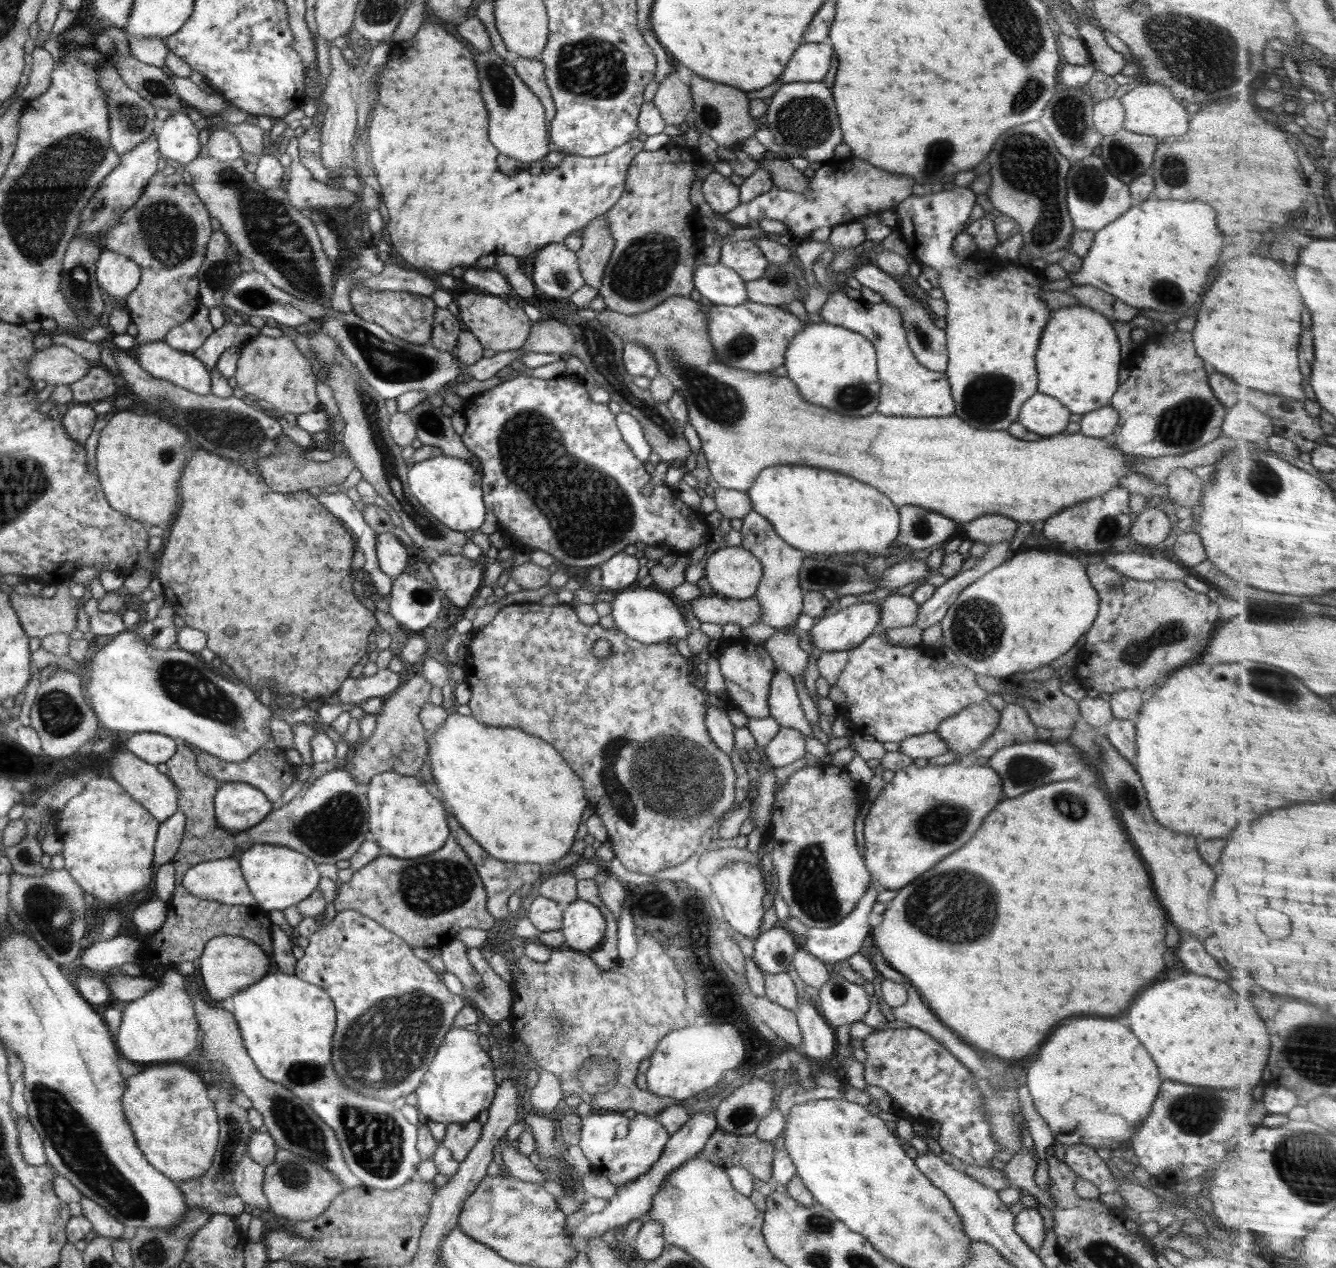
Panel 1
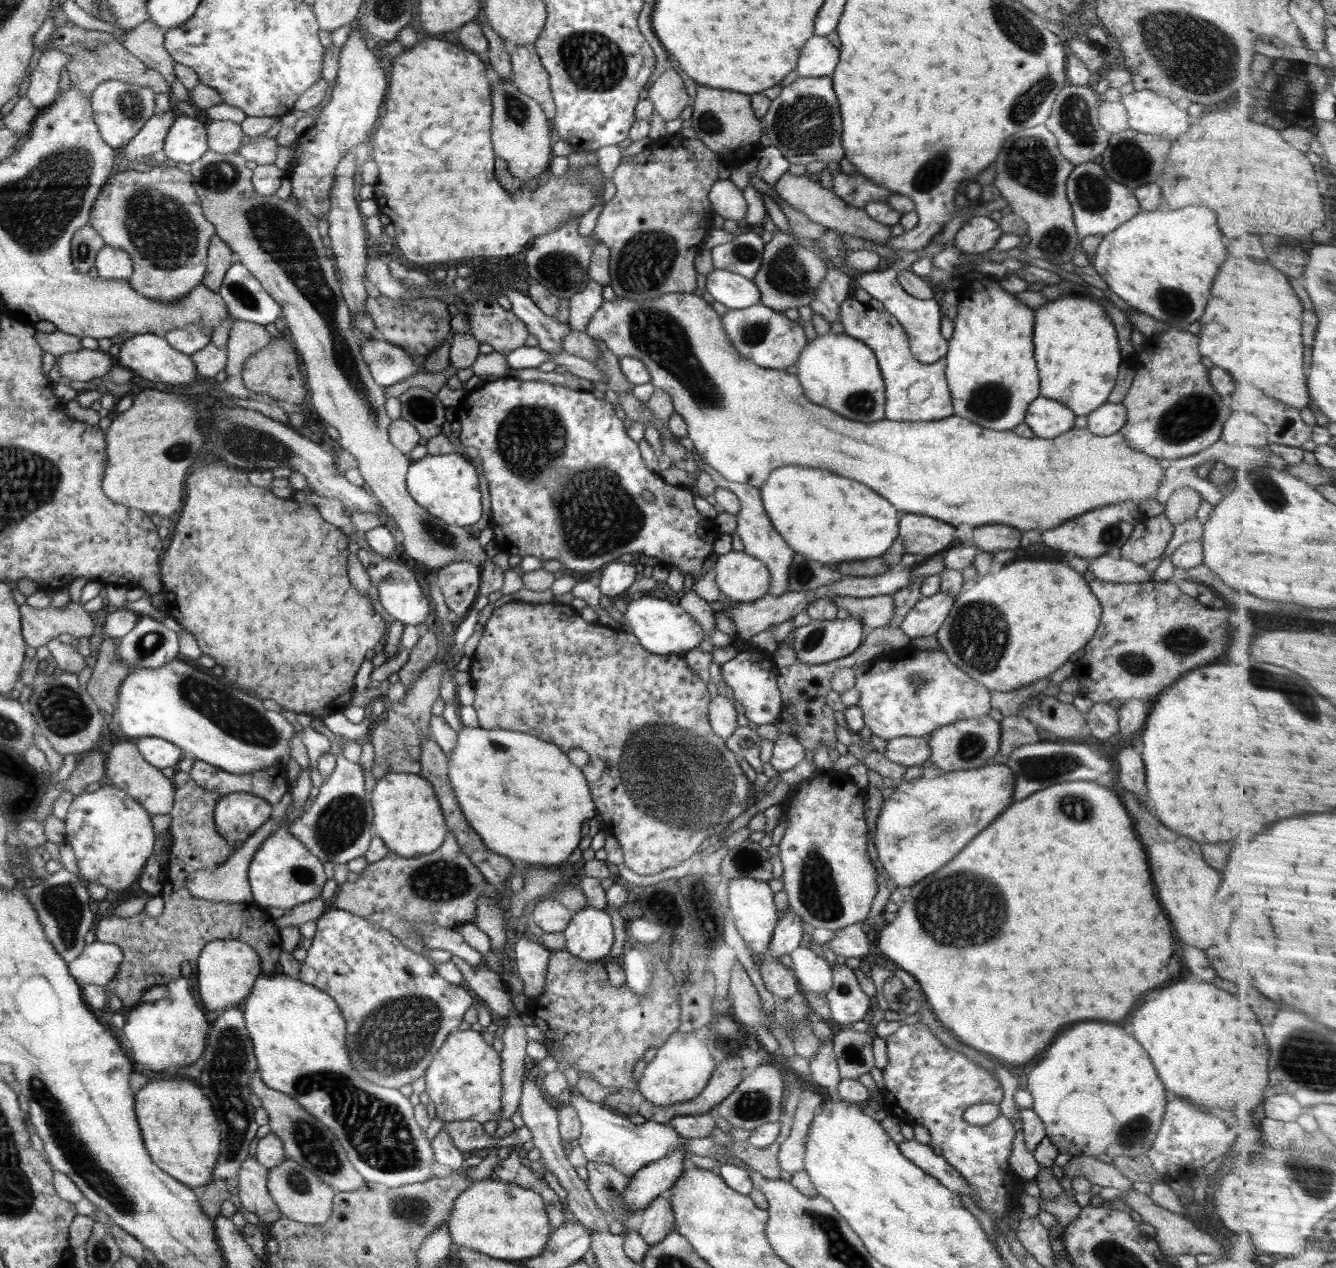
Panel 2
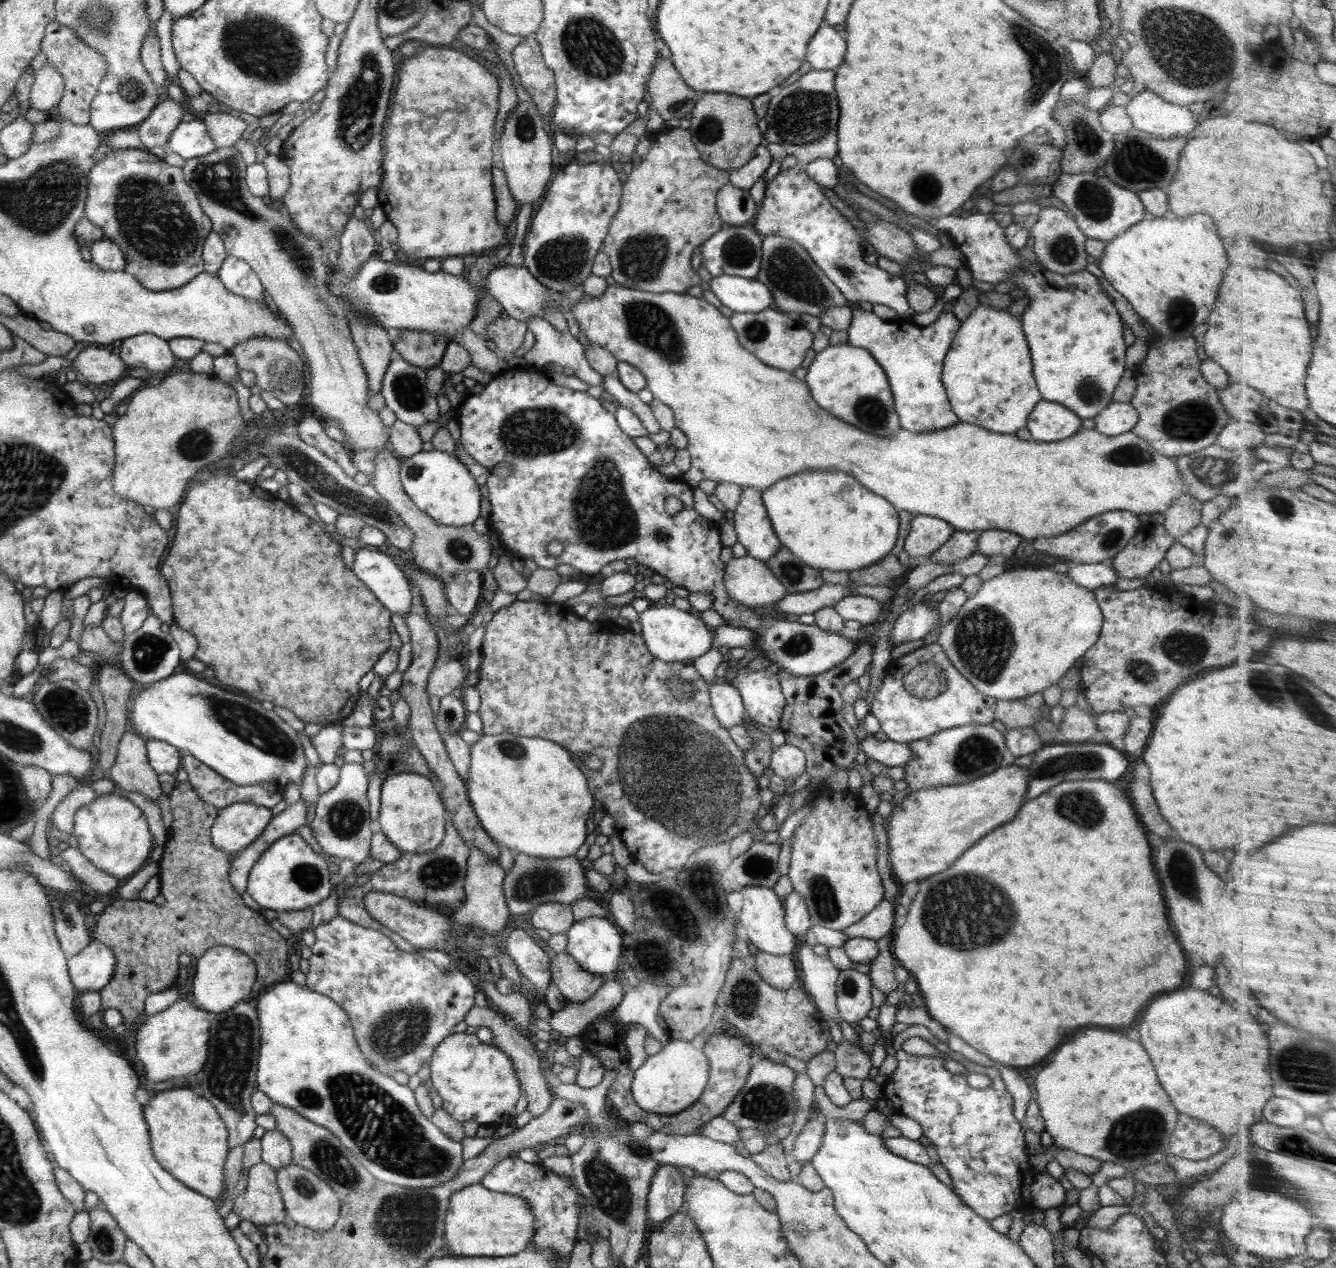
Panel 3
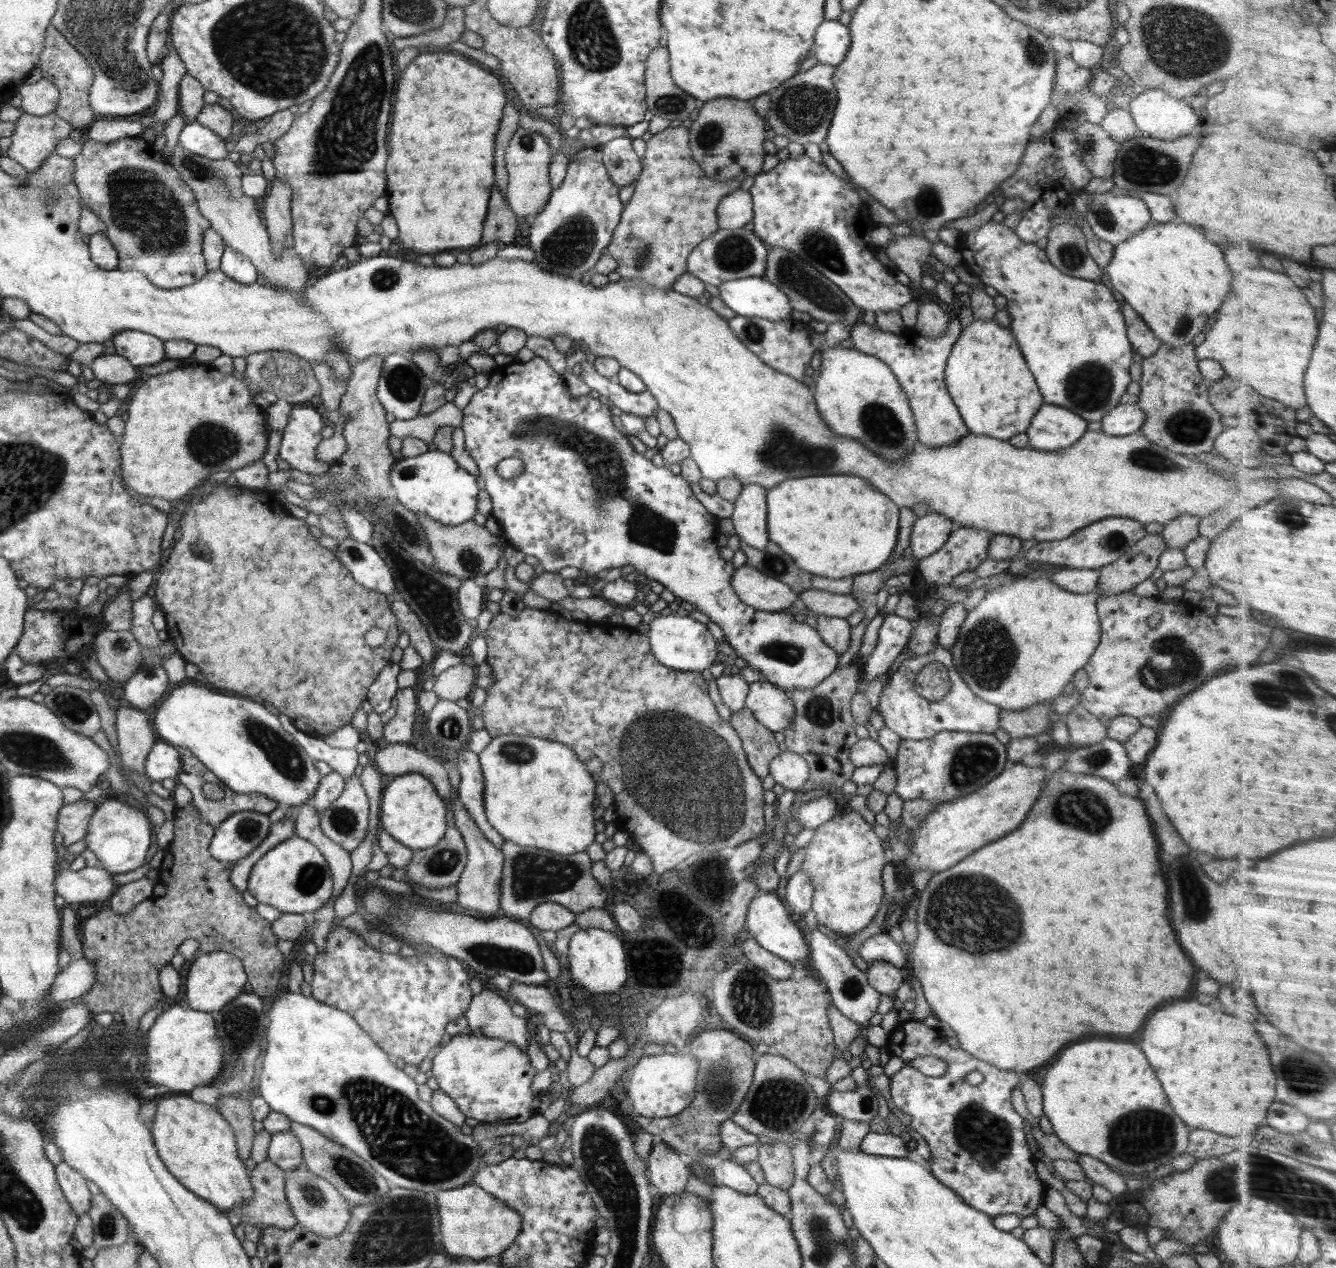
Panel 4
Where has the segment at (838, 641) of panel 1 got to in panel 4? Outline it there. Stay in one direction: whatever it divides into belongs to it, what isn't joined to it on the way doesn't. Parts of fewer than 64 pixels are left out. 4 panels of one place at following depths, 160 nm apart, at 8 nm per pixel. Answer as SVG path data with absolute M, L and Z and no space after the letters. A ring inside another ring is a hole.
M536 355L528 362L511 362L498 366L490 375L489 383L484 389L479 389L474 393L468 405L463 409L463 421L461 428L466 438L466 451L476 461L480 469L481 486L488 491L491 496L493 506L492 517L498 520L501 525L502 536L506 538L509 546L523 552L527 559L537 561L550 573L559 573L559 570L566 566L574 566L579 570L584 570L588 575L597 575L604 569L620 568L623 566L634 566L640 573L646 575L650 580L664 585L665 590L669 590L674 596L686 600L690 604L696 604L700 612L704 612L712 622L719 625L723 631L725 640L737 652L737 656L747 661L752 668L763 674L762 678L775 684L778 688L786 692L790 690L806 690L818 686L826 677L830 676L838 666L839 654L830 648L819 635L819 632L805 622L798 622L793 615L785 612L766 612L756 610L744 604L734 592L730 582L734 576L735 567L732 561L725 561L720 557L719 547L714 543L714 538L718 532L718 519L709 512L698 501L692 492L689 483L680 476L676 476L667 466L658 468L651 460L646 460L642 454L636 452L627 436L618 431L619 427L614 427L616 421L611 413L610 404L602 404L599 399L594 399L589 394L580 397L573 397L564 383L561 375L556 373L544 357ZM507 458L518 458L524 463L524 471L517 478L504 480L497 472L496 467L500 460Z

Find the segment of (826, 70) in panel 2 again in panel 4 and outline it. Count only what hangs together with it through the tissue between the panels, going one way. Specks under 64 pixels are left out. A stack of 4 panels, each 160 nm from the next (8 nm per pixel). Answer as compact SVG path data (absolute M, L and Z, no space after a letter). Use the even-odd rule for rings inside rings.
M824 20L816 30L814 56L818 63L838 66L850 48L850 30L837 20Z

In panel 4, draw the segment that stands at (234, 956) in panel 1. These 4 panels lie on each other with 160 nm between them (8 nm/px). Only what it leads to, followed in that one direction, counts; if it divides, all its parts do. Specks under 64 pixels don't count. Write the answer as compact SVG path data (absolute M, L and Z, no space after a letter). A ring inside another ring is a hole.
M228 952L198 953L186 978L186 998L192 1009L200 1012L219 1011L236 996L245 993L247 977L242 962Z

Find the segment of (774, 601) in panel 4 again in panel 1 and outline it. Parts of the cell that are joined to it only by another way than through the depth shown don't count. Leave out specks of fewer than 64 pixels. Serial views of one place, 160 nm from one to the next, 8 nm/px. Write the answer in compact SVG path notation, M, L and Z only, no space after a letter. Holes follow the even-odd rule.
M741 546L715 550L707 558L705 578L717 596L744 600L755 596L762 563Z

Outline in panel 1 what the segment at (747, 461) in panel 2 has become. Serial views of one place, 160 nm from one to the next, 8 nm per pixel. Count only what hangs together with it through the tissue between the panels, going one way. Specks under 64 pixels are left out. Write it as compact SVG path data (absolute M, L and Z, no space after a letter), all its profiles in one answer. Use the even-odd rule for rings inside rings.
M674 295L668 297L663 303L657 304L654 308L647 311L639 312L638 314L625 315L619 312L611 311L608 307L593 315L604 325L607 326L614 334L617 334L623 339L623 342L637 342L643 344L654 357L659 374L665 376L675 388L677 392L686 401L689 424L694 426L700 441L702 442L702 452L704 452L705 464L711 477L711 481L715 486L724 488L736 489L746 492L752 485L756 476L764 470L775 465L807 465L808 467L828 468L828 470L836 470L842 472L844 476L852 476L858 481L864 481L864 484L872 484L874 488L878 488L882 494L886 494L898 508L916 506L940 513L942 516L947 516L950 520L957 522L970 522L979 516L986 515L1002 515L1016 520L1016 522L1038 522L1038 520L1048 520L1050 516L1054 516L1056 512L1064 510L1064 508L1078 505L1083 501L1088 501L1094 497L1102 497L1105 492L1111 488L1119 486L1120 477L1128 475L1132 472L1129 464L1126 463L1126 456L1121 454L1119 450L1112 448L1111 438L1094 439L1084 436L1082 433L1058 433L1052 437L1044 437L1038 441L1024 441L1011 436L1008 431L989 431L977 429L970 426L967 422L958 418L956 415L947 417L908 417L908 416L886 416L878 411L869 414L868 416L844 416L837 412L830 412L826 408L808 404L799 393L798 387L785 376L772 376L772 374L754 374L744 369L734 368L720 362L717 359L713 346L711 345L707 320L705 319L706 304L704 302L694 301L691 297Z

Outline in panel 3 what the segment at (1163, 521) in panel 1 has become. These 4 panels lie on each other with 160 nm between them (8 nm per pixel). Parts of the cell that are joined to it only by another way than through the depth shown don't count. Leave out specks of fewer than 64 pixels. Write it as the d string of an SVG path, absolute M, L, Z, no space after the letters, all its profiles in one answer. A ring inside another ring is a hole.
M1163 525L1144 527L1112 558L1111 567L1120 578L1148 578L1175 542Z

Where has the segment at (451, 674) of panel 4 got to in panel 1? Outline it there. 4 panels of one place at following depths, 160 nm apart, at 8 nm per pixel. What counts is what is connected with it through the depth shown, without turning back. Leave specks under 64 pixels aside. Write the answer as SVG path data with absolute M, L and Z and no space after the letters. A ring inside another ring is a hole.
M418 674L400 685L394 693L383 699L383 705L376 714L376 728L370 739L362 741L362 746L354 752L352 760L347 760L347 770L359 784L368 784L373 776L381 772L397 772L404 776L418 776L429 758L429 738L420 720L420 709L429 701L433 685Z

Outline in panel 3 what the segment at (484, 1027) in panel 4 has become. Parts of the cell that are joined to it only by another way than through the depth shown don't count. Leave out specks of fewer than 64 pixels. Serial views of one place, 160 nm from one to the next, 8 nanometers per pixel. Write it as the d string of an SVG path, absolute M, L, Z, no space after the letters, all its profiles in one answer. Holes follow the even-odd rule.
M491 1004L484 1008L474 1006L467 1012L464 1022L466 1022L467 1026L474 1026L474 1028L486 1026L486 1028L492 1030L496 1046L512 1060L512 1066L516 1070L516 1078L518 1078L521 1089L528 1098L527 1110L530 1111L533 1118L544 1114L554 1098L549 1086L546 1084L547 1082L544 1080L543 1071L540 1069L540 1058L531 1033L518 1030L514 1024L506 1019L506 1016L503 1016Z

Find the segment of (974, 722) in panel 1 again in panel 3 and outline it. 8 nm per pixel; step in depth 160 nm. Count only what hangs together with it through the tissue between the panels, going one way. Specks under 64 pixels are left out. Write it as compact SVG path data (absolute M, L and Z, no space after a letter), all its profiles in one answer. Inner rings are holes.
M968 724L946 728L927 739L912 741L907 745L913 755L903 764L903 779L912 791L972 782L1000 767L1004 752L1007 751L1004 733L991 724Z

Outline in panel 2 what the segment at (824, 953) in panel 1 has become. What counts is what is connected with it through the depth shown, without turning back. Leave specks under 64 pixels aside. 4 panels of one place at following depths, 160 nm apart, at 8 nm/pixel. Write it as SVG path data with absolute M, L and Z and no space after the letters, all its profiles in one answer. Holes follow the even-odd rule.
M864 922L856 923L834 932L832 940L826 943L828 948L840 959L861 958L868 954L869 939L864 933Z

